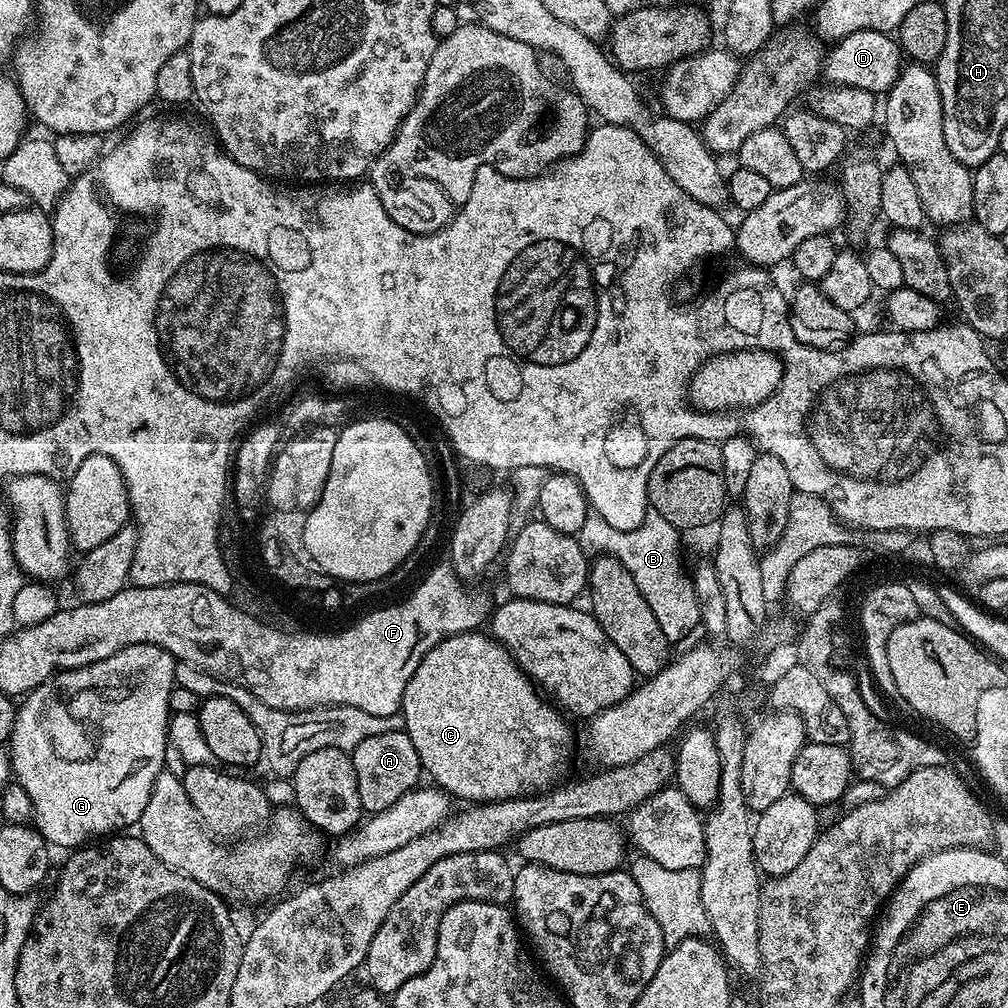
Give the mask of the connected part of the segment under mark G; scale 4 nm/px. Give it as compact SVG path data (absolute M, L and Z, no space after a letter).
M138 643L124 647L110 658L91 663L90 666L69 668L65 672L57 673L45 684L40 684L28 693L17 707L15 726L8 739L8 750L12 761L13 777L23 786L30 796L34 826L44 840L53 847L60 846L72 850L90 841L104 838L122 831L130 825L137 825L141 814L146 808L157 776L164 770L164 760L168 755L168 722L171 717L169 710L169 696L176 686L177 660L168 651L153 644Z

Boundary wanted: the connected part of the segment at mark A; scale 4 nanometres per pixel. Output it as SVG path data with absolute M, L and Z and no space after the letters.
M381 730L372 736L357 739L355 748L350 752L354 774L358 778L360 807L368 814L386 810L421 783L422 769L414 742L410 742L408 733L403 730L388 731Z

